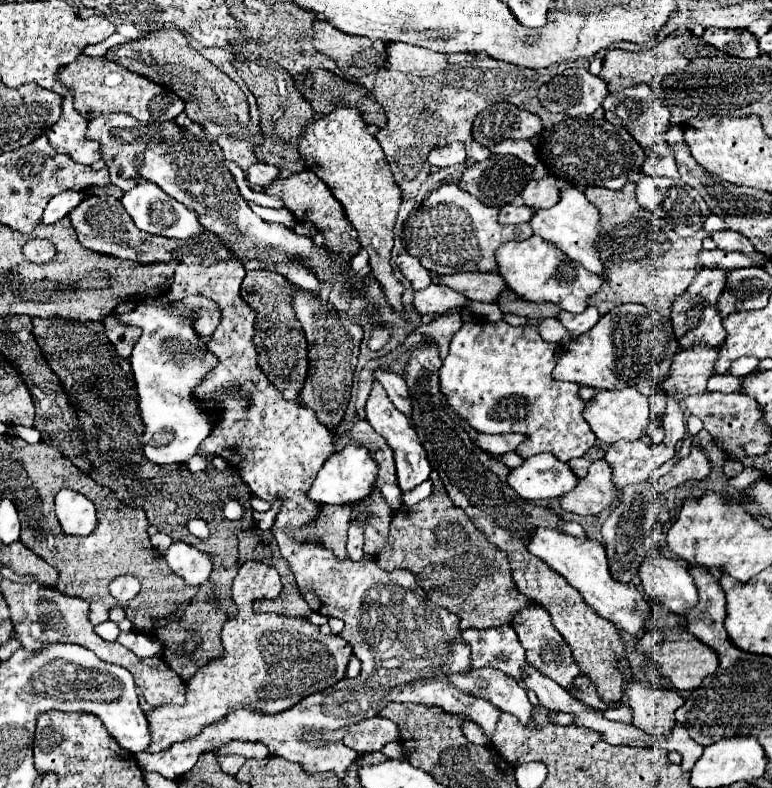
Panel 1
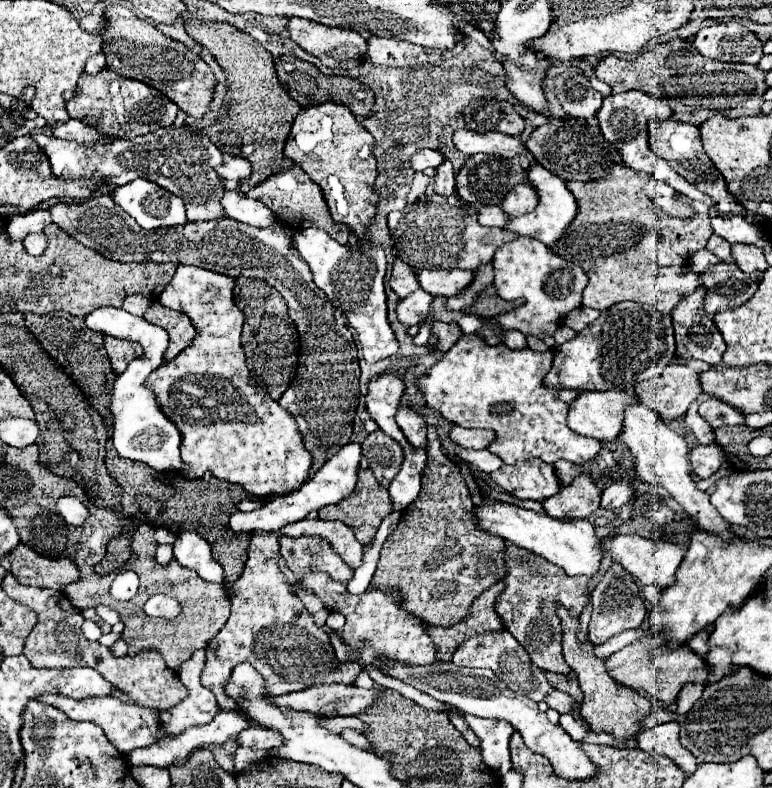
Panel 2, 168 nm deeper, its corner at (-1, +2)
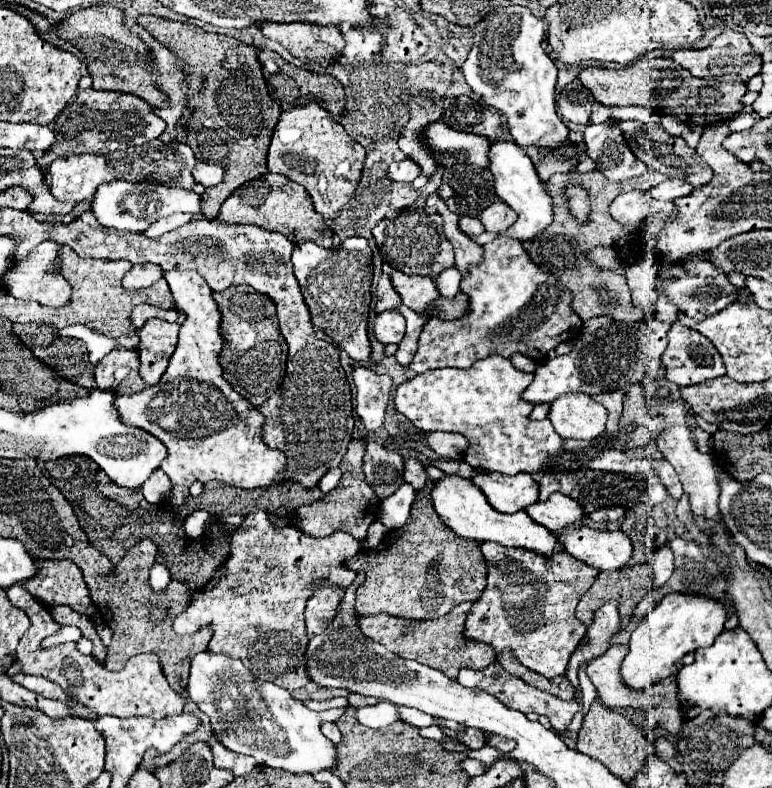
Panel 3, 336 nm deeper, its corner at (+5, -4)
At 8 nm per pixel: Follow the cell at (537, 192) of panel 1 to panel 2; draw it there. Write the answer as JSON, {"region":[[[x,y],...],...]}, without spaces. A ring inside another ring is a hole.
{"region":[[[522,182],[514,190],[508,192],[508,196],[502,202],[502,210],[514,218],[514,216],[532,212],[536,208],[536,204],[538,204],[536,188],[532,188],[532,184],[528,184],[528,182]]]}

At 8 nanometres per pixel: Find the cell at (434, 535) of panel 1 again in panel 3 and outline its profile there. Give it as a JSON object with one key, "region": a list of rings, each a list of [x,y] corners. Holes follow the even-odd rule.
{"region":[[[428,482],[426,488],[416,494],[416,500],[412,504],[412,514],[402,528],[390,530],[376,548],[370,548],[370,550],[362,548],[354,558],[350,558],[350,562],[346,562],[346,566],[350,566],[350,570],[366,576],[366,580],[356,590],[356,612],[360,616],[372,616],[372,614],[386,612],[386,614],[400,616],[400,618],[432,620],[432,618],[446,616],[454,606],[458,606],[462,602],[478,600],[480,594],[484,592],[488,568],[486,568],[486,560],[478,548],[478,542],[466,540],[466,538],[454,534],[438,518],[434,506],[432,506],[430,492],[432,492],[432,482]]]}

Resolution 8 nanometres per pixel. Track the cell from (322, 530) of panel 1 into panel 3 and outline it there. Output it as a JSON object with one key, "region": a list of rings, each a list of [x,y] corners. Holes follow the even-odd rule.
{"region":[[[320,586],[314,592],[304,612],[308,638],[322,634],[330,626],[330,622],[334,620],[338,612],[338,604],[342,602],[342,598],[344,598],[344,592],[342,588],[336,588],[336,586]]]}

